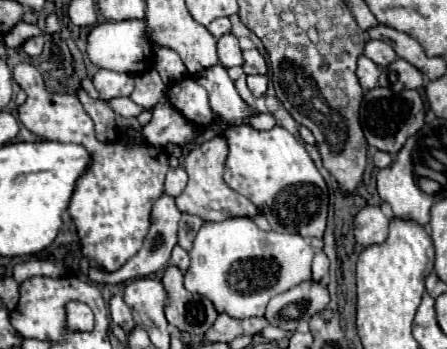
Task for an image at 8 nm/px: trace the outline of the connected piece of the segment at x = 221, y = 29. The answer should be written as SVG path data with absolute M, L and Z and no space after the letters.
M217 18L217 20L213 20L213 22L207 26L207 30L209 30L215 38L221 38L223 34L227 34L227 32L231 30L231 22L229 22L229 18Z

